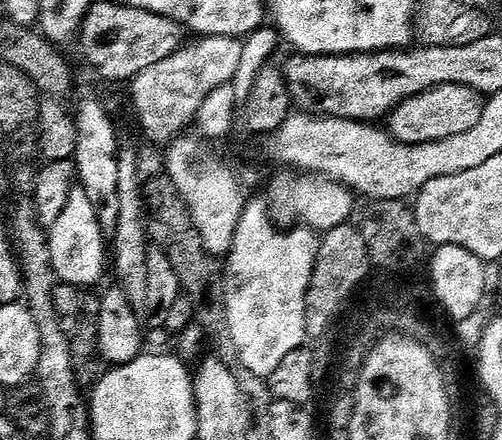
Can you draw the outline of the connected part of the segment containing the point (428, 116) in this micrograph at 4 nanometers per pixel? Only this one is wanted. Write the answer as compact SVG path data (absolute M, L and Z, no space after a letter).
M443 84L398 104L387 116L386 127L392 138L400 143L433 143L446 137L458 137L458 133L467 133L478 125L485 102L485 96L474 88Z

